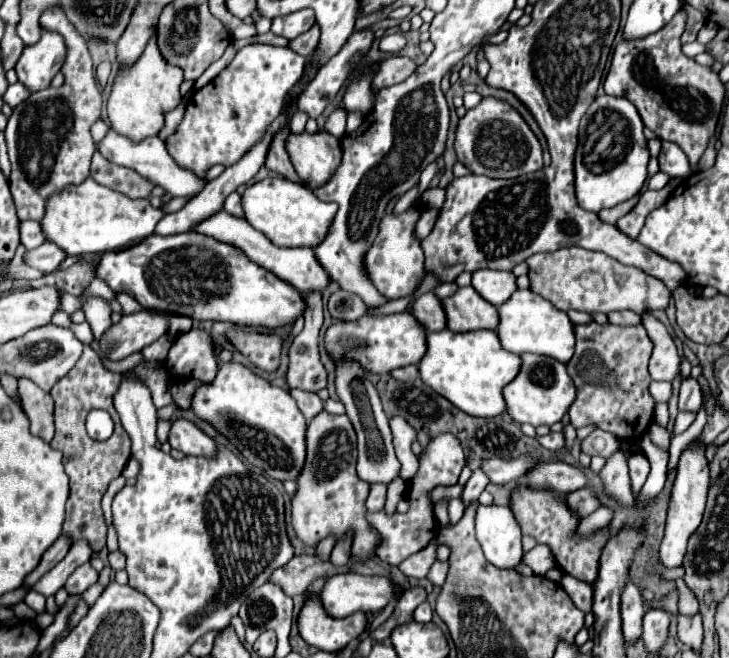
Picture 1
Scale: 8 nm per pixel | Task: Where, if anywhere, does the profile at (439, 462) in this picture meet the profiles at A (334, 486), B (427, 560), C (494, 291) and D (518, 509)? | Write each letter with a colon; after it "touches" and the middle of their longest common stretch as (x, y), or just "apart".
A: touches (371, 529)
B: touches (414, 553)
C: apart
D: apart

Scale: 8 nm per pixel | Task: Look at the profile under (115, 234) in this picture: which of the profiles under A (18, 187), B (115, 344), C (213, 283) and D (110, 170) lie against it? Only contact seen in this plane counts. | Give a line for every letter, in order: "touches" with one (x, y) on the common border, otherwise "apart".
A: touches (60, 191)
B: apart
C: touches (127, 247)
D: touches (116, 191)

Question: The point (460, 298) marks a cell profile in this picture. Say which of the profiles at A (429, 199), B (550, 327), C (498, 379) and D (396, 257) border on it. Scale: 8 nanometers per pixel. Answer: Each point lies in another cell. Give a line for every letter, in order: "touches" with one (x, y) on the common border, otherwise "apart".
A: apart
B: touches (497, 318)
C: touches (469, 331)
D: apart

